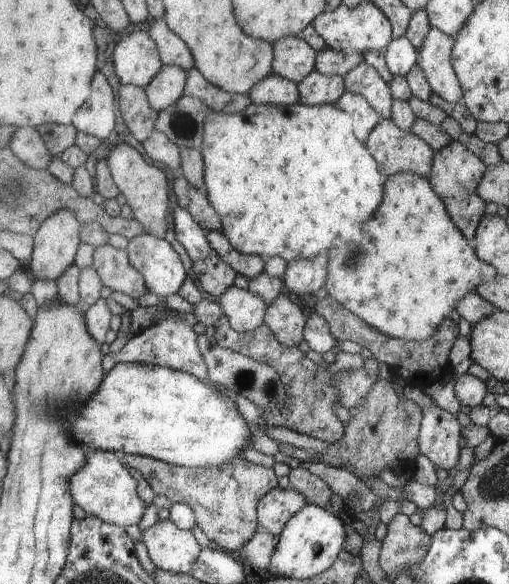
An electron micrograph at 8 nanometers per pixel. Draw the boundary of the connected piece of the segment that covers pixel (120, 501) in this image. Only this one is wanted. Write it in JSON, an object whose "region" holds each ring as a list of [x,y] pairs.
{"region":[[[89,449],[86,453],[86,462],[70,477],[71,495],[87,516],[97,516],[124,528],[137,526],[147,506],[135,491],[137,481],[131,477],[129,469],[115,457],[115,454],[107,453],[107,450]]]}

